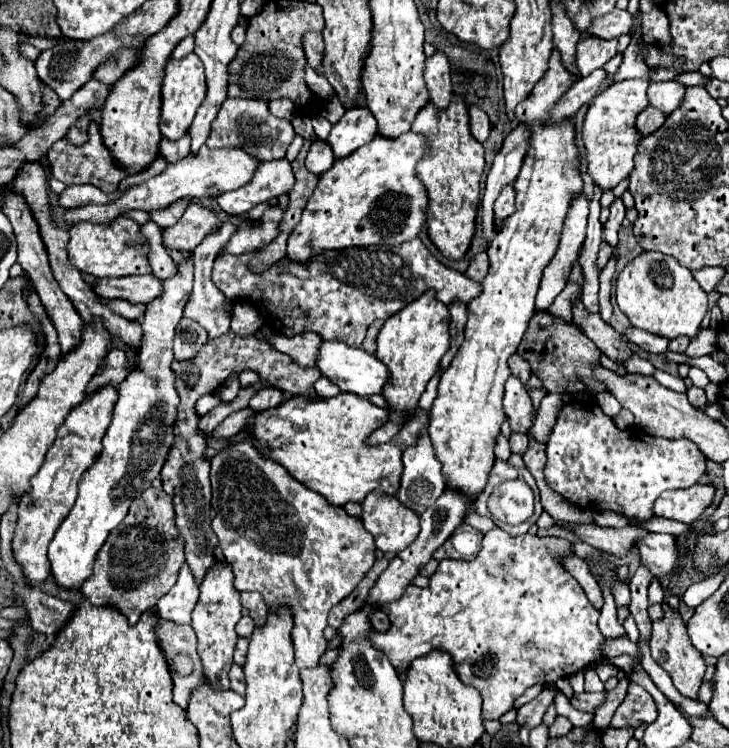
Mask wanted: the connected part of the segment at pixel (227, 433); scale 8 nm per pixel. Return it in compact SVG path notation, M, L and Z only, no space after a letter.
M244 408L242 412L236 412L234 416L228 416L224 422L220 422L210 436L212 438L222 438L222 440L232 438L232 436L236 436L246 426L246 422L248 422L250 416L252 416L252 410Z

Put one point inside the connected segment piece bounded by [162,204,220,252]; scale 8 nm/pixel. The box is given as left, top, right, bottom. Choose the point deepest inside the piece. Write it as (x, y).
(187, 233)

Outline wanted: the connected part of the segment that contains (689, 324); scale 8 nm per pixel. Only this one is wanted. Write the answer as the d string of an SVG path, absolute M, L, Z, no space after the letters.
M644 250L618 274L616 302L634 328L670 340L682 334L694 338L700 328L700 322L708 312L708 294L696 282L692 270L678 264L676 258L654 250Z

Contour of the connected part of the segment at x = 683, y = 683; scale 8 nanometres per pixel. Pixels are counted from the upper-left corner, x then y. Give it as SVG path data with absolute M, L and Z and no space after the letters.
M662 602L662 610L664 616L660 620L654 622L654 632L650 638L650 650L652 650L652 658L670 674L674 686L682 692L682 696L690 696L690 698L698 698L698 688L702 684L702 676L706 672L706 664L702 654L690 644L688 640L688 632L686 632L686 624L682 620L682 614L678 610L674 610L670 604Z

